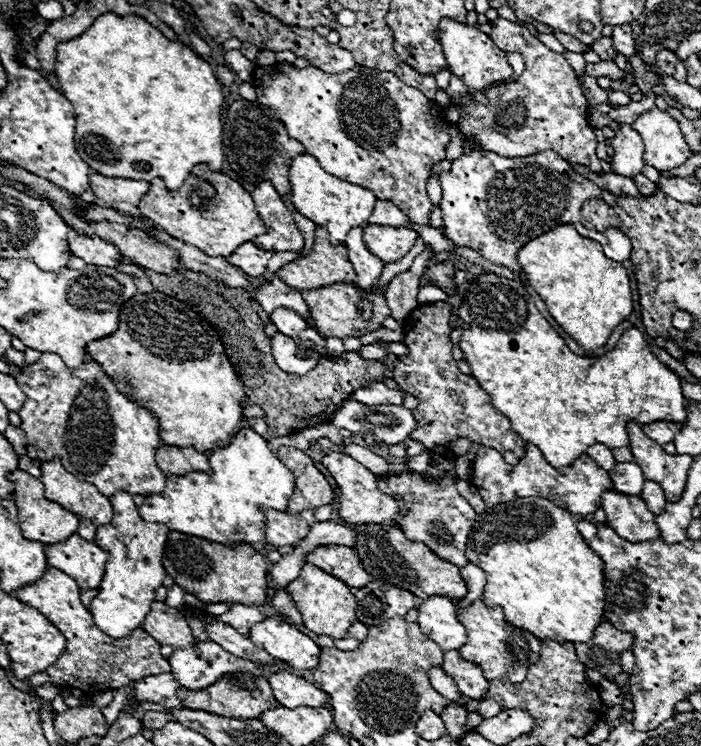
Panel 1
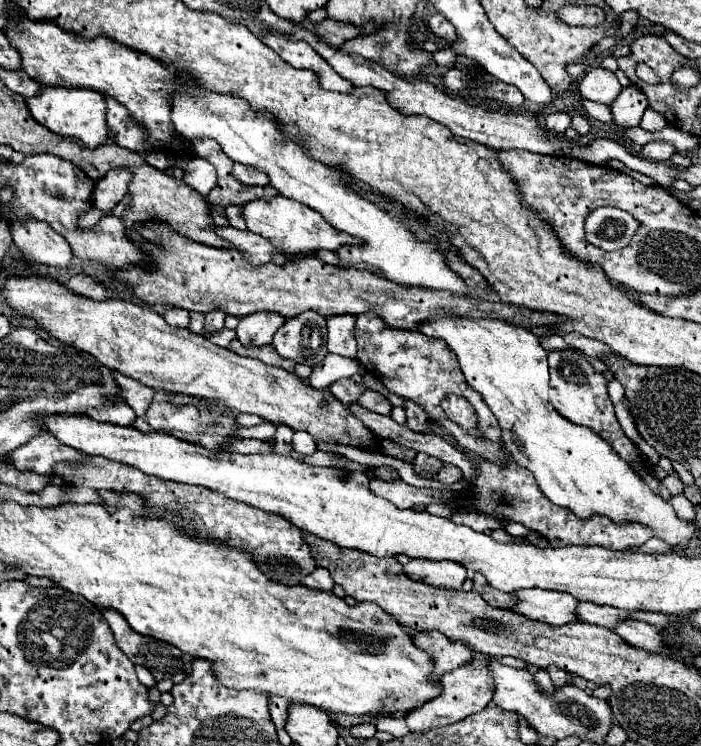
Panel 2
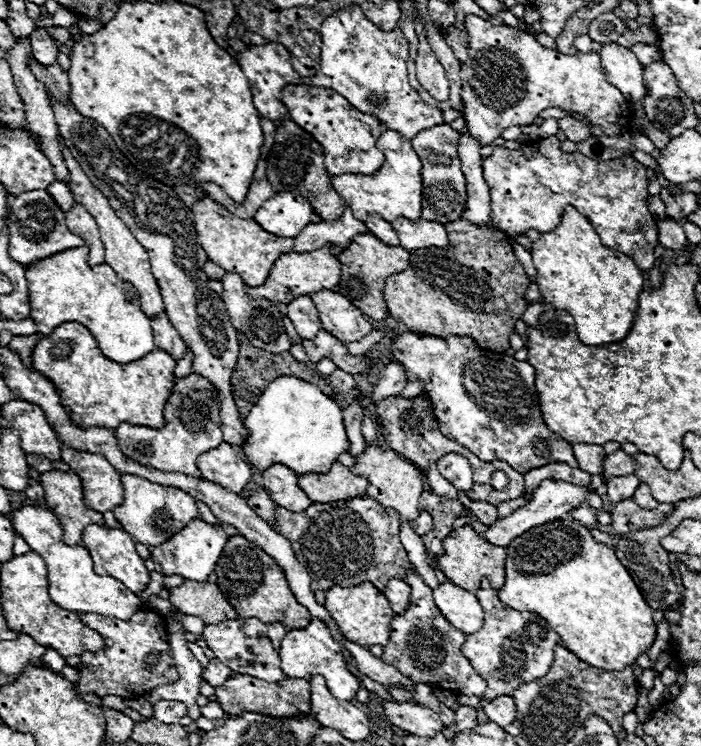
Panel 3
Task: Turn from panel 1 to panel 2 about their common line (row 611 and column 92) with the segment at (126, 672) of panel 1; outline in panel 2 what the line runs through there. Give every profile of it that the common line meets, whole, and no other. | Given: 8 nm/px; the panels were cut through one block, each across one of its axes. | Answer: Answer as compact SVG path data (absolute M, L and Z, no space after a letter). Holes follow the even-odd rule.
M14 10L14 22L8 20L6 38L18 50L22 70L30 78L46 86L90 88L114 96L150 132L152 142L162 142L164 146L172 144L172 148L180 152L180 138L170 117L174 74L154 58L124 44L116 44L116 40L108 36L84 38L60 28L52 20L30 20L22 10Z

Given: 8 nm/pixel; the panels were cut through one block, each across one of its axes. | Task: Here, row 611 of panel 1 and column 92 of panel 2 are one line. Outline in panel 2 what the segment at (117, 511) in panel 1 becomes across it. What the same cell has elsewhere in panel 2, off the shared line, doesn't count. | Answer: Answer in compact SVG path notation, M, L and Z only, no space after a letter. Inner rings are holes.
M44 88L40 96L26 100L30 114L36 122L46 126L48 130L64 136L76 138L84 142L88 148L98 148L100 144L108 142L108 126L106 126L106 100L96 90L86 88Z

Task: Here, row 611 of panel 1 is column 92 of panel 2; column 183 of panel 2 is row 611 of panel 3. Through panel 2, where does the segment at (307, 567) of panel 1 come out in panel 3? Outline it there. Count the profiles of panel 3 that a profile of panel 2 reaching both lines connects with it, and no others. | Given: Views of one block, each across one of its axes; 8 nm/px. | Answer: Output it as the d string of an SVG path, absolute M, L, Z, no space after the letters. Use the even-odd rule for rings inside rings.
M360 584L360 586L334 586L326 592L326 602L324 608L330 612L330 616L336 620L340 634L346 636L346 640L352 640L354 644L360 646L372 646L372 644L388 644L390 640L390 622L392 622L392 608L386 600L386 596L374 588L374 584Z

